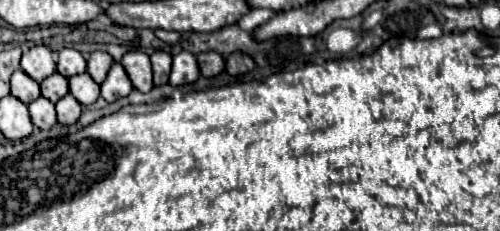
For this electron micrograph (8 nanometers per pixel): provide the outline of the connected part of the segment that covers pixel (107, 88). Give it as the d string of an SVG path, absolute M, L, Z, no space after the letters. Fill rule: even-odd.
M114 63L108 71L108 77L104 79L104 83L100 85L102 87L102 97L106 99L106 103L114 103L116 99L122 99L126 97L134 87L124 71L124 67L120 67L120 63Z

